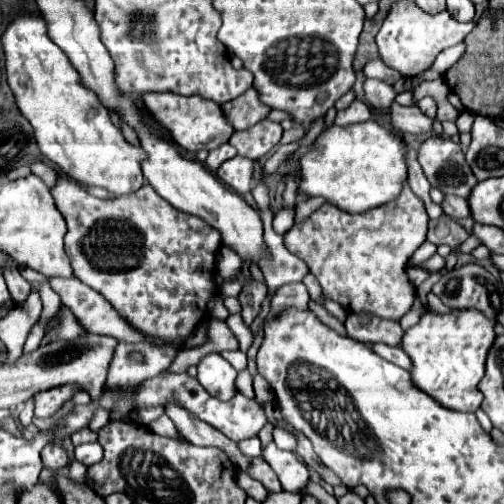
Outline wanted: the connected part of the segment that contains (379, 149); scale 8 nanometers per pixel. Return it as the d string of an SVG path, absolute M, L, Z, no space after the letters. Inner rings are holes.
M372 119L346 129L334 125L330 131L320 133L312 147L298 149L294 159L298 165L298 191L308 197L324 197L348 213L364 213L382 203L390 203L390 199L400 195L408 179L406 143L402 135L390 133Z

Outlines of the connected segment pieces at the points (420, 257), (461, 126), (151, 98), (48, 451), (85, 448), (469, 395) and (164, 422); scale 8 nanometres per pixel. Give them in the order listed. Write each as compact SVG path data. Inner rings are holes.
M424 241L424 243L414 251L414 255L412 255L412 267L416 267L416 265L420 265L422 261L430 259L434 253L436 253L436 245L432 245L430 241Z
M470 111L462 113L462 115L456 119L458 133L470 133L470 131L472 131L472 123L474 123L474 113L470 113Z
M146 93L142 99L146 103L146 109L158 119L158 123L170 131L174 143L188 151L216 149L234 133L234 127L230 127L230 123L226 123L226 115L222 115L222 107L200 95L182 97L176 93Z
M50 443L42 449L42 463L44 463L44 467L48 467L52 471L58 471L58 469L68 467L68 457L66 457L66 453L60 445Z
M84 443L84 445L78 445L74 449L74 457L76 461L84 463L86 467L98 463L102 459L102 447L98 443Z
M426 309L426 315L422 315L402 339L402 349L412 361L410 375L414 385L446 409L474 413L482 403L478 383L484 377L486 353L496 339L494 325L496 321L486 319L476 309L452 311L448 315L438 315Z
M162 415L162 417L160 417L158 421L154 421L150 427L152 427L152 431L154 431L154 433L160 433L160 435L164 435L164 437L184 439L184 437L178 433L178 429L176 429L174 421L170 421L170 419L168 419L168 415Z

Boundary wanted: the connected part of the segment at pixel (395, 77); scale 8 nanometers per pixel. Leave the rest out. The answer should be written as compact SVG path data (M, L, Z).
M379 57L370 59L364 66L363 72L366 77L382 79L391 85L402 78L397 71L387 67Z

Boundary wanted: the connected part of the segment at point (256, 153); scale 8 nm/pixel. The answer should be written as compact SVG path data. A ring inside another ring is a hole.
M264 119L246 131L236 131L230 139L230 145L238 151L238 155L258 161L260 157L272 151L272 147L280 141L280 137L282 125L272 119Z

